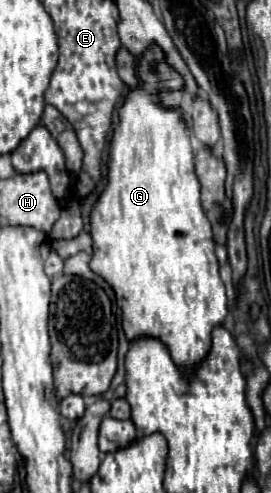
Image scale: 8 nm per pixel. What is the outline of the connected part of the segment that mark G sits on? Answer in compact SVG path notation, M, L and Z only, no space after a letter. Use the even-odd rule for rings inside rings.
M152 47L140 57L138 73L144 87L130 91L120 107L120 125L110 143L108 185L90 215L90 235L94 241L90 269L112 285L116 303L122 309L126 339L160 339L168 347L168 353L182 375L192 377L212 347L214 327L222 325L226 319L226 287L218 273L212 227L200 205L200 183L194 175L190 129L180 119L182 77L162 61L162 51L158 47ZM150 63L158 65L156 73L148 69Z

